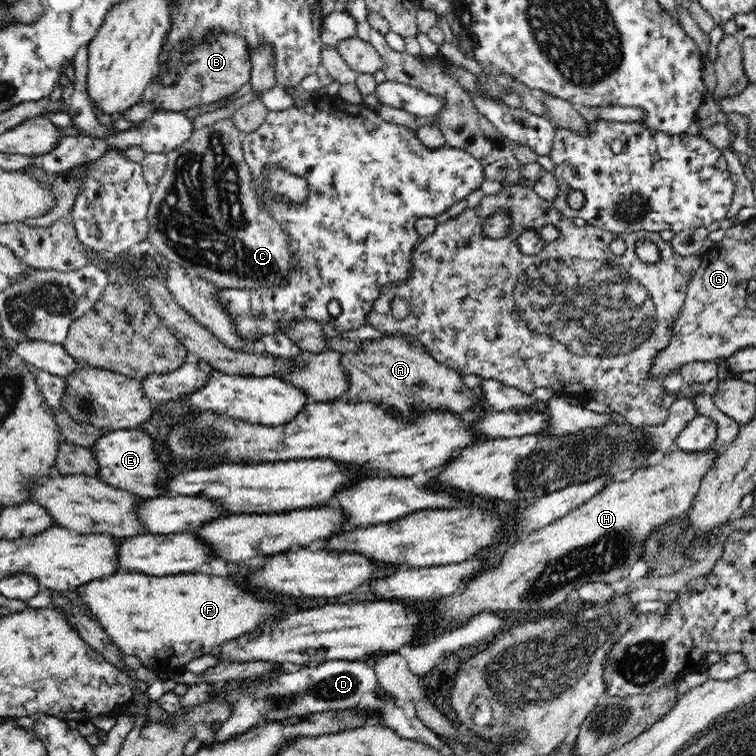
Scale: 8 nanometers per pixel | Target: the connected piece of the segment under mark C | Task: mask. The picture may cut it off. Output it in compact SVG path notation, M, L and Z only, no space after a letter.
M231 118L221 119L215 121L211 126L205 125L199 130L193 131L192 136L190 136L186 142L182 142L180 146L176 146L174 150L170 150L170 152L167 153L168 158L165 173L162 175L158 186L154 187L151 194L151 202L147 214L148 221L150 222L148 239L153 248L155 248L155 251L166 257L174 266L184 269L194 268L203 279L214 283L218 289L236 287L242 290L254 290L264 287L285 285L286 280L289 279L289 274L301 268L298 267L298 263L292 258L294 256L294 251L290 249L288 235L282 231L278 222L275 222L265 210L261 210L259 200L257 200L257 196L251 185L253 176L249 164L245 161L245 156L243 155L242 136L242 132L236 128Z

